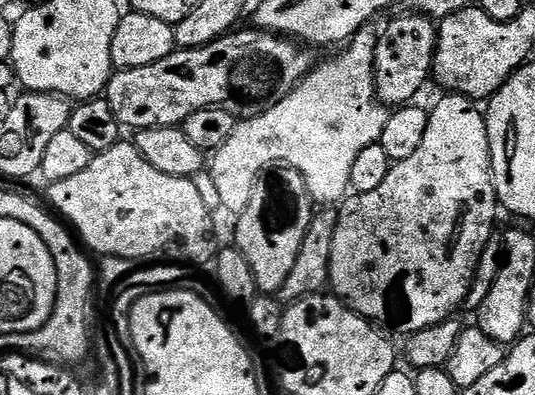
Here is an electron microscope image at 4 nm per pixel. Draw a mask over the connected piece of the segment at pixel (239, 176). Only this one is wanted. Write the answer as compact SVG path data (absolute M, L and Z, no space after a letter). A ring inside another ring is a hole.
M365 26L347 41L345 50L341 56L336 56L333 60L328 60L325 64L317 63L312 71L296 85L296 88L290 94L286 94L286 98L282 98L282 102L278 102L273 108L267 108L265 112L257 112L249 115L247 118L241 119L236 125L234 134L230 134L230 138L226 138L226 142L222 142L222 146L217 148L210 156L210 173L214 180L215 188L218 189L221 199L221 206L227 210L234 211L239 214L242 210L246 210L246 202L250 202L250 194L254 190L254 182L261 172L265 171L269 166L287 166L298 170L298 174L302 174L302 178L306 178L306 186L310 190L313 201L320 206L336 206L341 203L349 195L350 192L350 169L354 166L358 154L362 154L362 150L371 144L380 142L382 130L386 130L386 122L388 121L390 112L385 105L381 104L376 98L376 83L372 80L372 63L374 62L374 54L376 53L377 33L371 27Z

